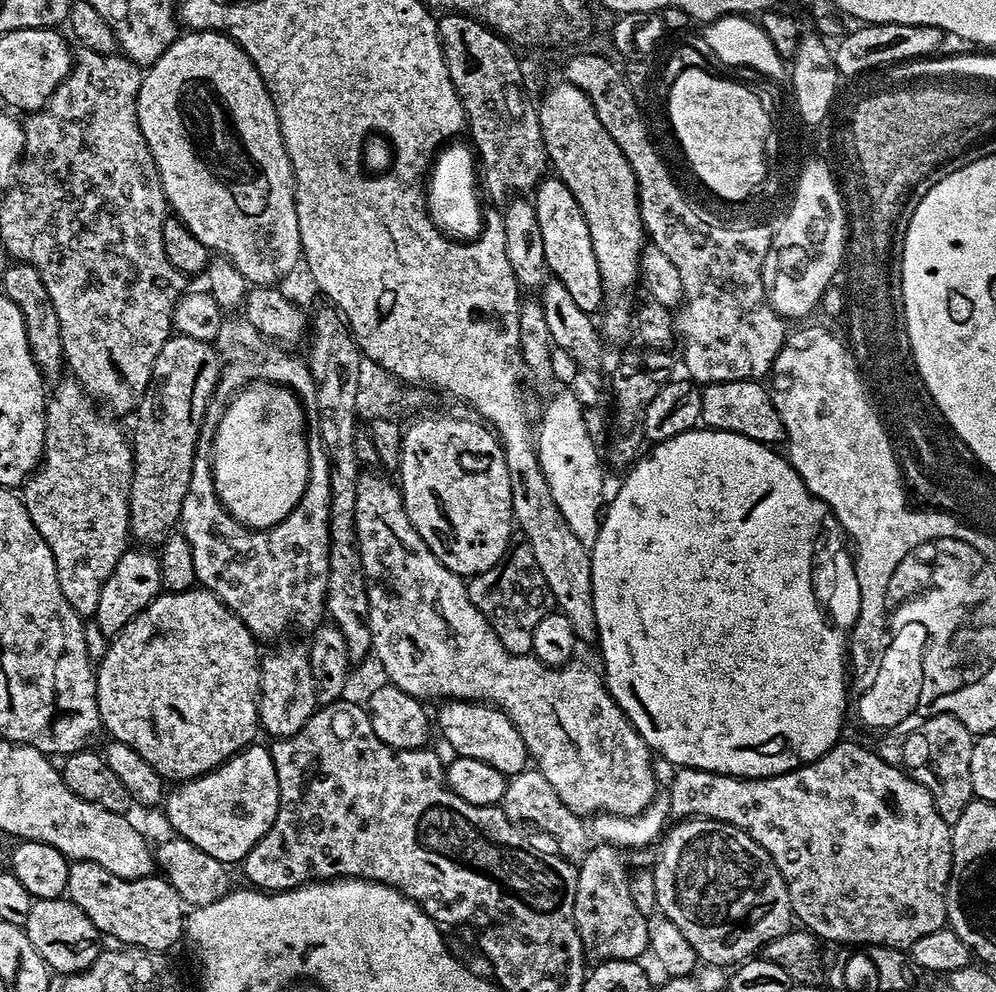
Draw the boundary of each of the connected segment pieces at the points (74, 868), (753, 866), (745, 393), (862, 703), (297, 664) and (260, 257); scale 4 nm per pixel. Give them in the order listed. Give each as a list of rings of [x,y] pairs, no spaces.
[[[74,860],[68,865],[68,887],[66,889],[67,899],[74,901],[78,910],[94,922],[94,926],[105,937],[113,936],[115,943],[120,946],[131,946],[134,948],[145,948],[151,952],[167,953],[186,936],[186,905],[184,899],[170,886],[170,882],[163,875],[153,874],[143,876],[137,880],[118,878],[110,874],[102,866],[98,866],[93,860]]]
[[[689,818],[676,823],[663,833],[656,865],[650,868],[654,878],[656,906],[682,932],[705,965],[739,965],[755,957],[774,938],[793,931],[794,917],[786,882],[774,866],[770,854],[742,830],[717,820]]]
[[[739,380],[738,382],[714,382],[703,385],[702,414],[703,427],[716,428],[719,432],[742,434],[759,444],[776,446],[785,439],[782,418],[772,401],[772,393],[759,380]]]
[[[918,624],[906,626],[898,636],[888,636],[888,645],[879,653],[880,665],[872,676],[872,685],[865,690],[857,702],[860,720],[868,728],[881,728],[881,733],[909,732],[926,720],[920,696],[920,644],[924,640],[924,628]]]
[[[280,648],[260,661],[260,722],[259,727],[269,732],[269,737],[293,736],[312,713],[318,703],[315,698],[314,680],[311,677],[309,653],[300,648]]]
[[[185,31],[143,73],[138,98],[136,99],[136,117],[138,126],[146,138],[146,146],[150,146],[150,154],[158,166],[158,174],[162,178],[164,197],[168,199],[169,209],[180,221],[213,253],[227,256],[230,262],[244,275],[249,285],[279,285],[284,275],[293,269],[294,262],[302,255],[300,250],[300,235],[298,234],[298,214],[296,213],[296,183],[290,166],[290,158],[286,154],[286,146],[282,138],[282,130],[278,122],[278,114],[254,62],[244,51],[221,32]]]

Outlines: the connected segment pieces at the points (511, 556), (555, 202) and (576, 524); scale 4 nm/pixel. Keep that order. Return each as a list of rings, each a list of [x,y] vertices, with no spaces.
[[[526,542],[513,543],[505,550],[504,557],[497,564],[490,566],[490,570],[480,576],[471,577],[467,586],[470,602],[478,606],[486,622],[490,622],[494,634],[498,634],[505,650],[514,656],[529,655],[534,626],[542,622],[550,604],[546,578],[542,578],[542,570],[538,570],[534,550],[530,550]]]
[[[545,178],[536,185],[534,203],[549,273],[561,280],[577,306],[589,314],[596,314],[600,304],[605,303],[604,287],[600,281],[598,258],[594,258],[594,246],[590,242],[590,226],[586,226],[582,206],[578,206],[574,194],[570,194],[568,187],[558,178]]]
[[[570,390],[556,391],[551,393],[552,401],[545,406],[544,414],[540,418],[540,428],[538,424],[538,431],[535,433],[536,453],[540,459],[542,474],[546,474],[546,482],[550,482],[550,494],[554,494],[558,510],[562,510],[562,518],[566,518],[578,542],[591,546],[598,538],[602,505],[606,500],[606,468],[602,463],[601,449],[596,449],[596,444],[592,441],[592,432],[588,429],[587,418],[584,417],[584,404],[578,402],[578,398]]]

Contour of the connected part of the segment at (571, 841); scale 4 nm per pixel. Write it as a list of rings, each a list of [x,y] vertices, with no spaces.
[[[537,768],[524,769],[518,775],[509,779],[500,807],[506,814],[507,820],[515,824],[516,827],[522,828],[530,826],[548,834],[556,842],[556,845],[542,844],[540,849],[544,853],[560,855],[564,859],[576,864],[584,859],[585,854],[592,847],[592,838],[585,821],[581,817],[574,815],[573,812],[565,806],[561,799],[558,798],[558,794],[554,793],[554,788],[550,785],[550,782],[546,781],[546,778],[542,776],[540,770]]]

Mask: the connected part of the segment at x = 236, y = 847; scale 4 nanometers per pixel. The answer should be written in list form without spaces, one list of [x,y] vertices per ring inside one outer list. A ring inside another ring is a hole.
[[[253,742],[243,748],[237,756],[232,756],[225,764],[208,772],[204,776],[197,776],[194,780],[183,781],[179,786],[167,793],[162,809],[168,815],[168,824],[179,839],[194,842],[198,850],[206,850],[210,858],[218,858],[218,862],[229,866],[239,865],[254,850],[254,846],[270,830],[274,818],[278,814],[280,805],[280,791],[278,778],[275,776],[272,753],[260,742]]]

